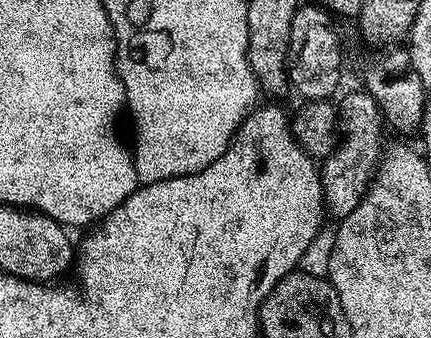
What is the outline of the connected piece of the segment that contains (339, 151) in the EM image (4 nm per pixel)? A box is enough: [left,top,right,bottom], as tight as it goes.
[321,90,385,221]

